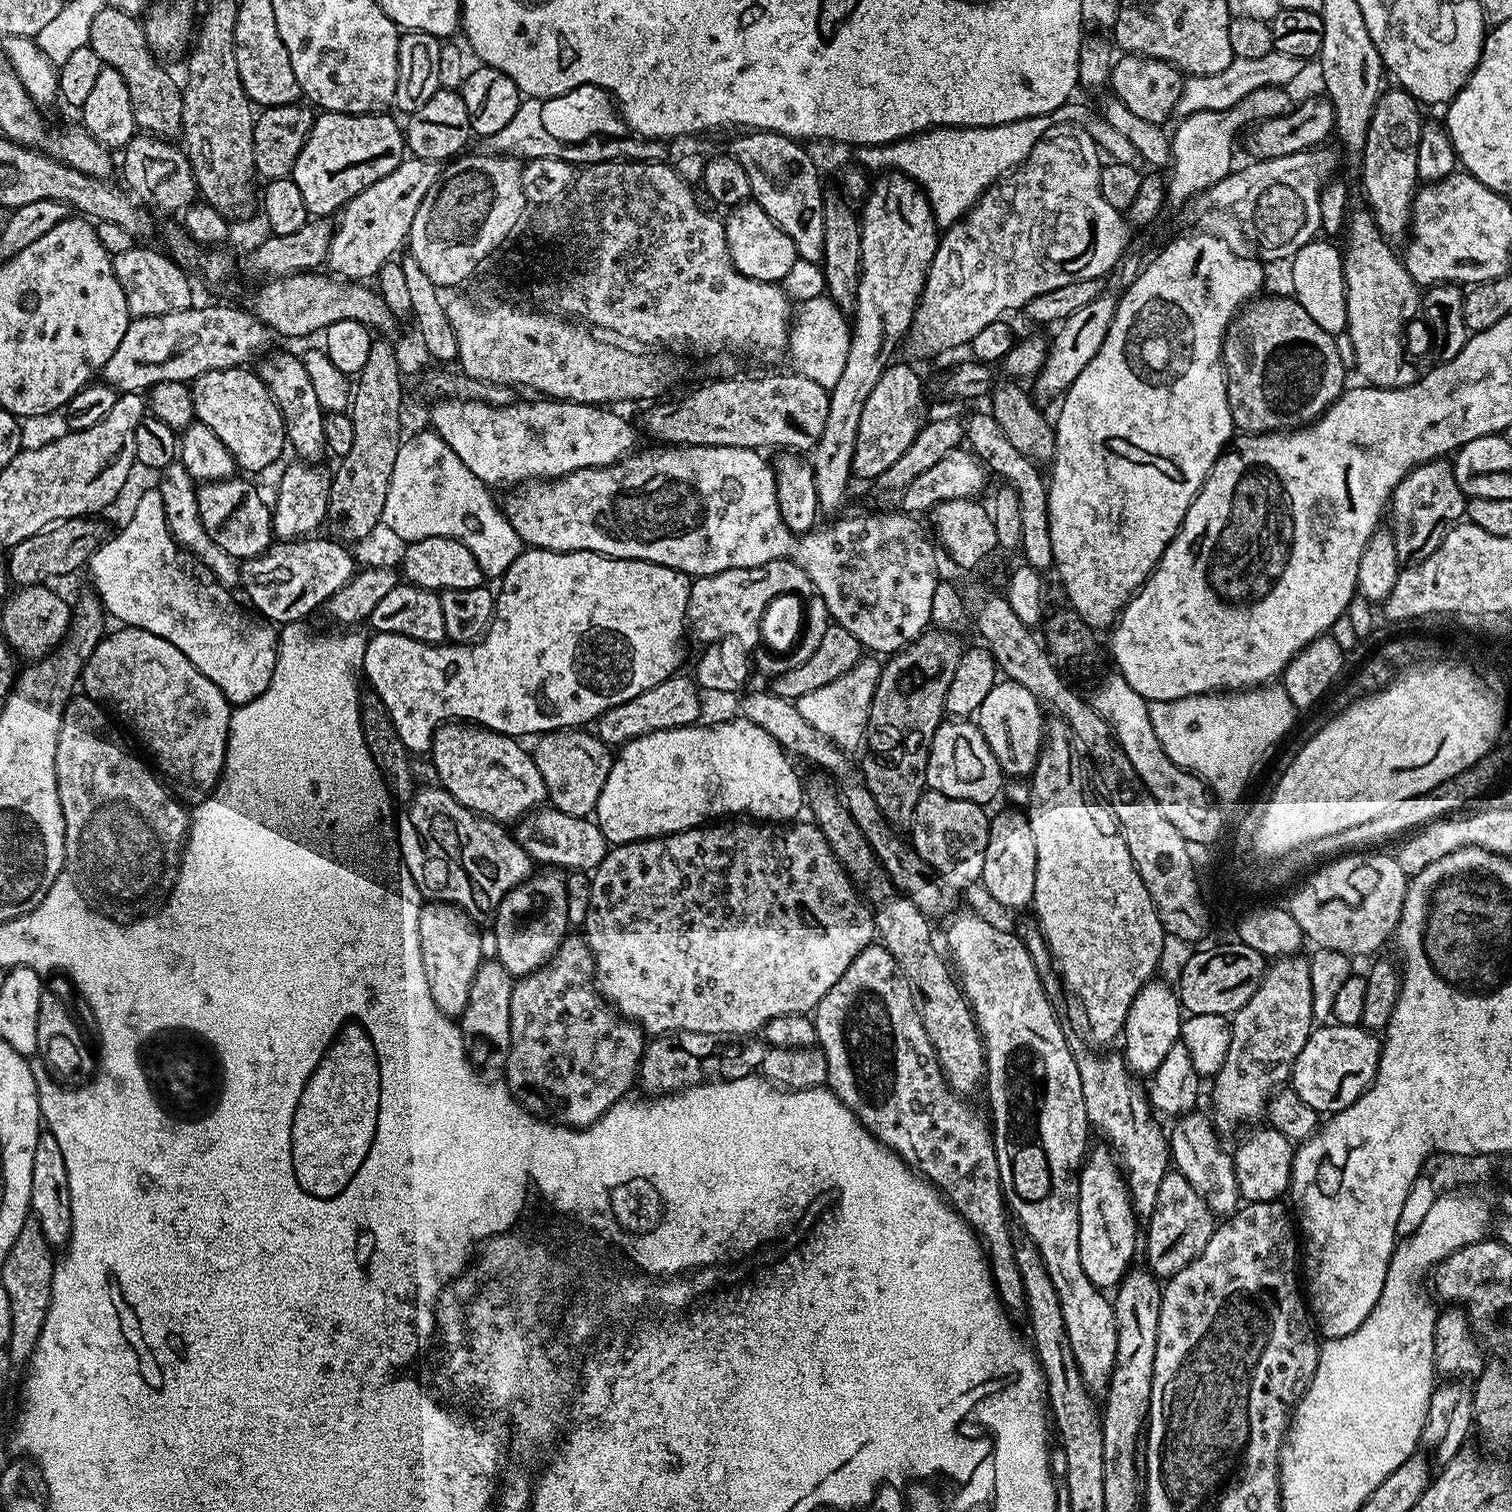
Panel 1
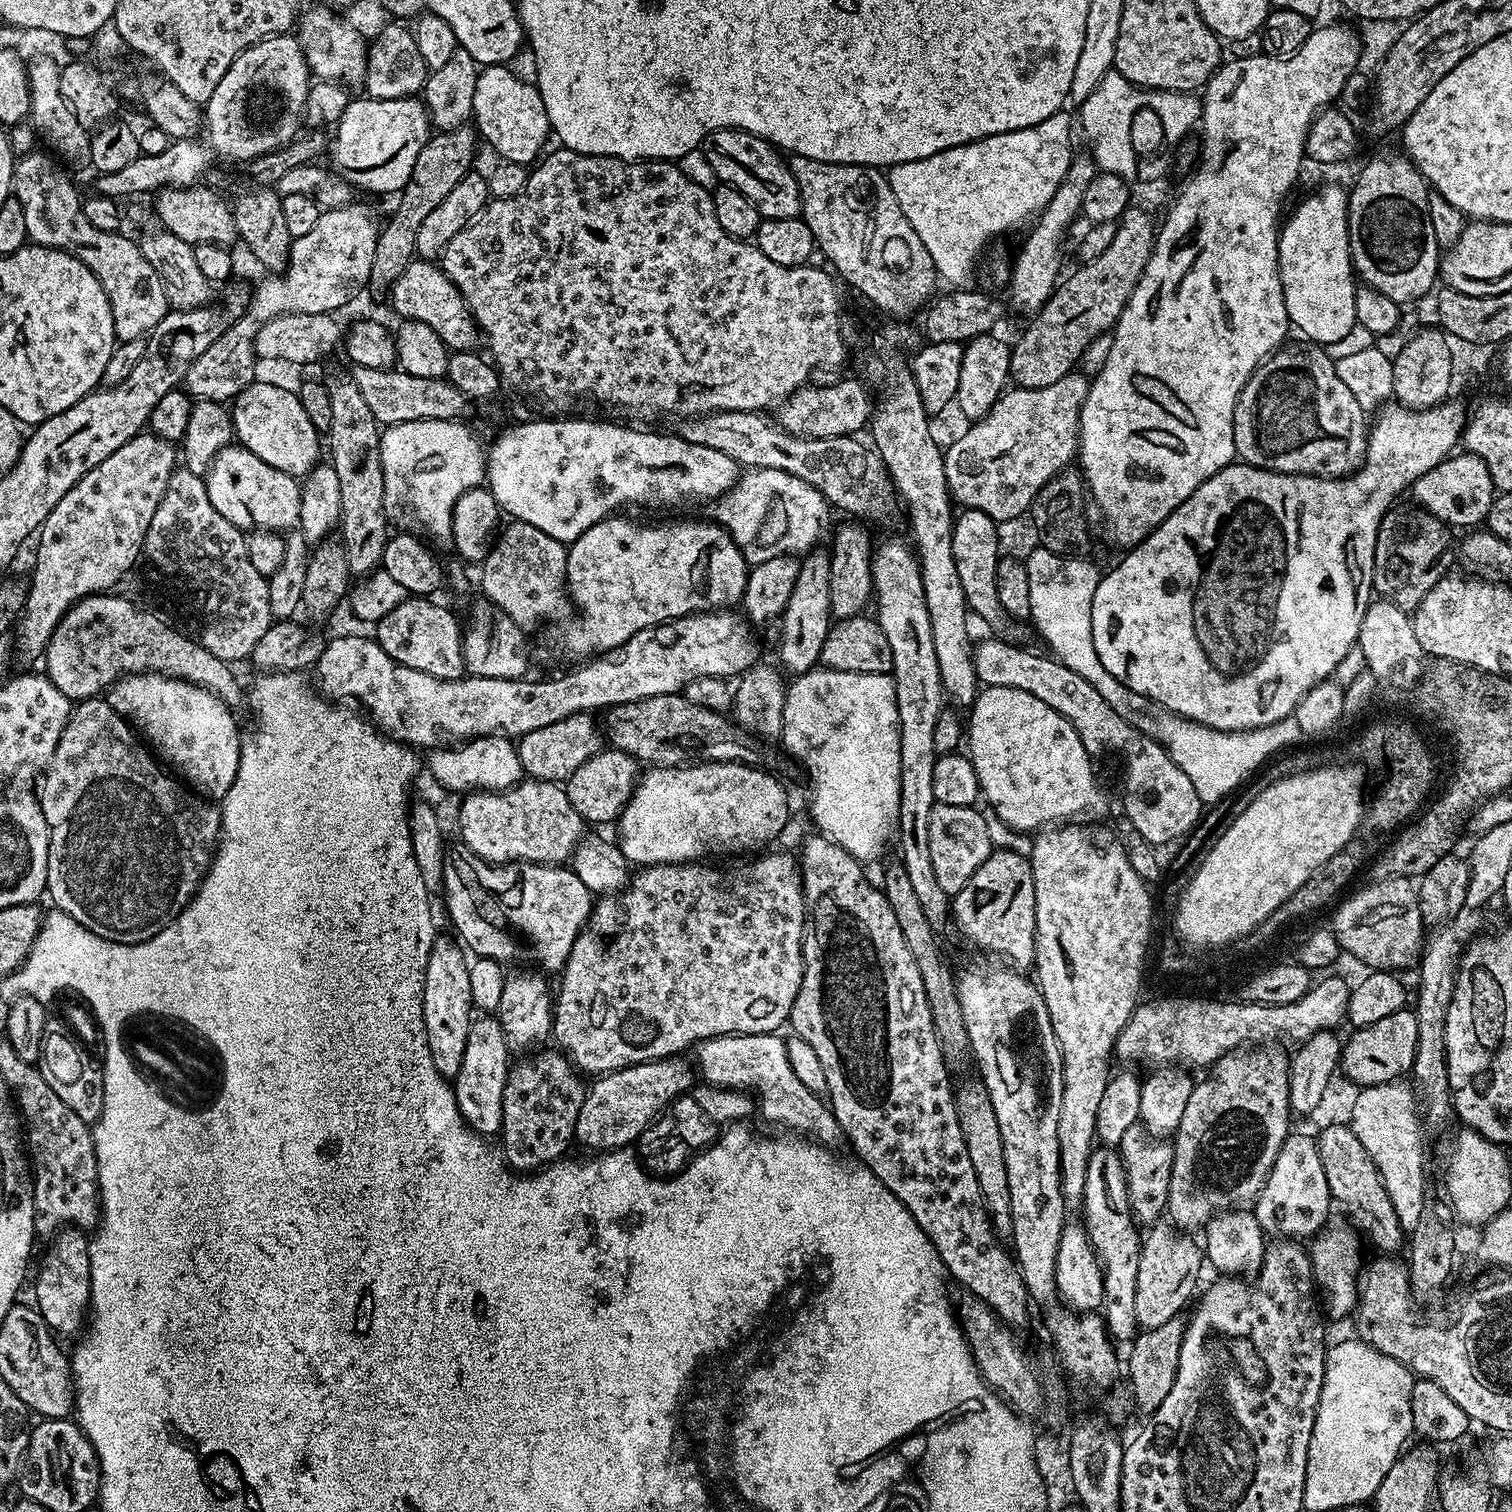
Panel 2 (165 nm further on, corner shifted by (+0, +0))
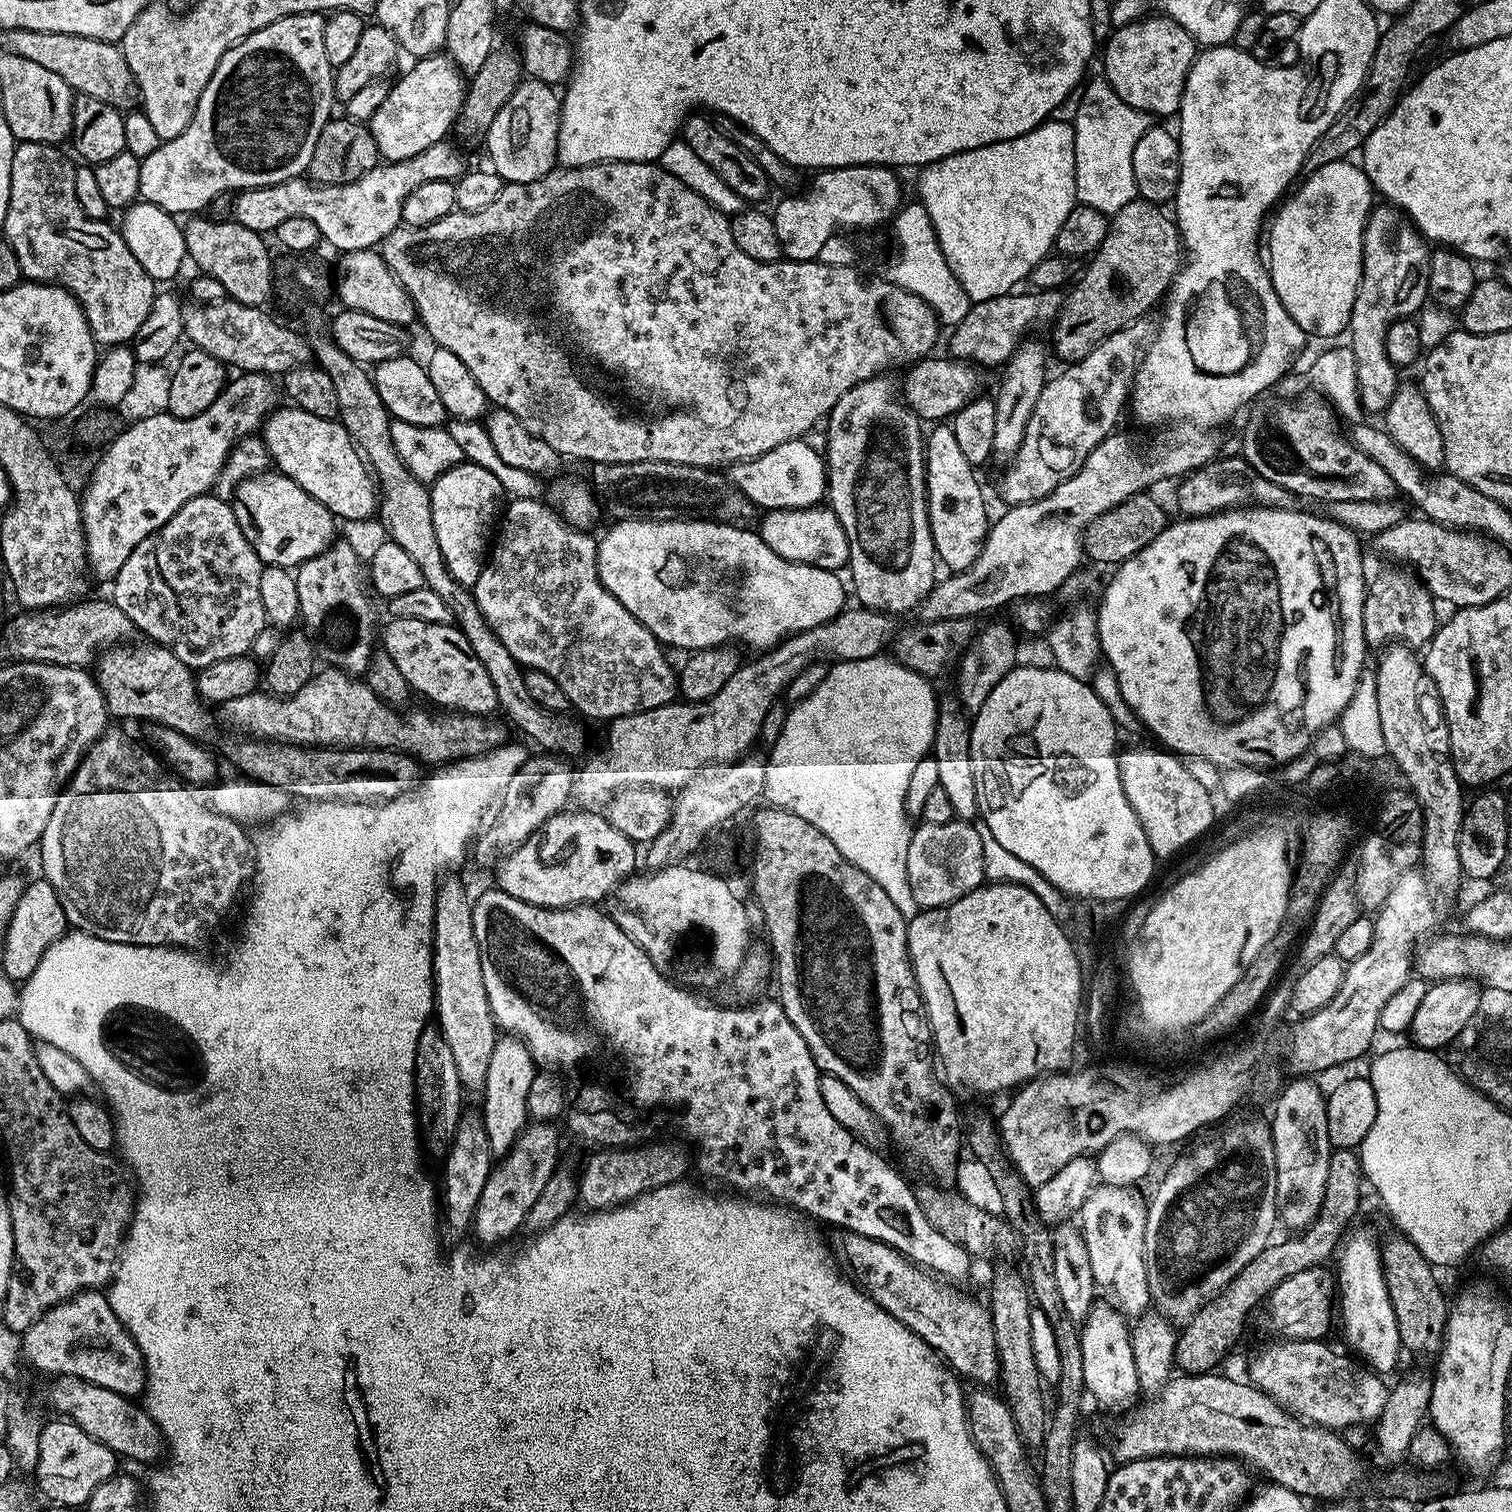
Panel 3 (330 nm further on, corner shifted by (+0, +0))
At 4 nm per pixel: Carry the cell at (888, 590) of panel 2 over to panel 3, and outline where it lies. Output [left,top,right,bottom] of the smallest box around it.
[826,378,938,612]

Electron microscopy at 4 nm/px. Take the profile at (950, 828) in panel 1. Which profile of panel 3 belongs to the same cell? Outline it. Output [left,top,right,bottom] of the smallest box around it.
[907,821,985,909]

